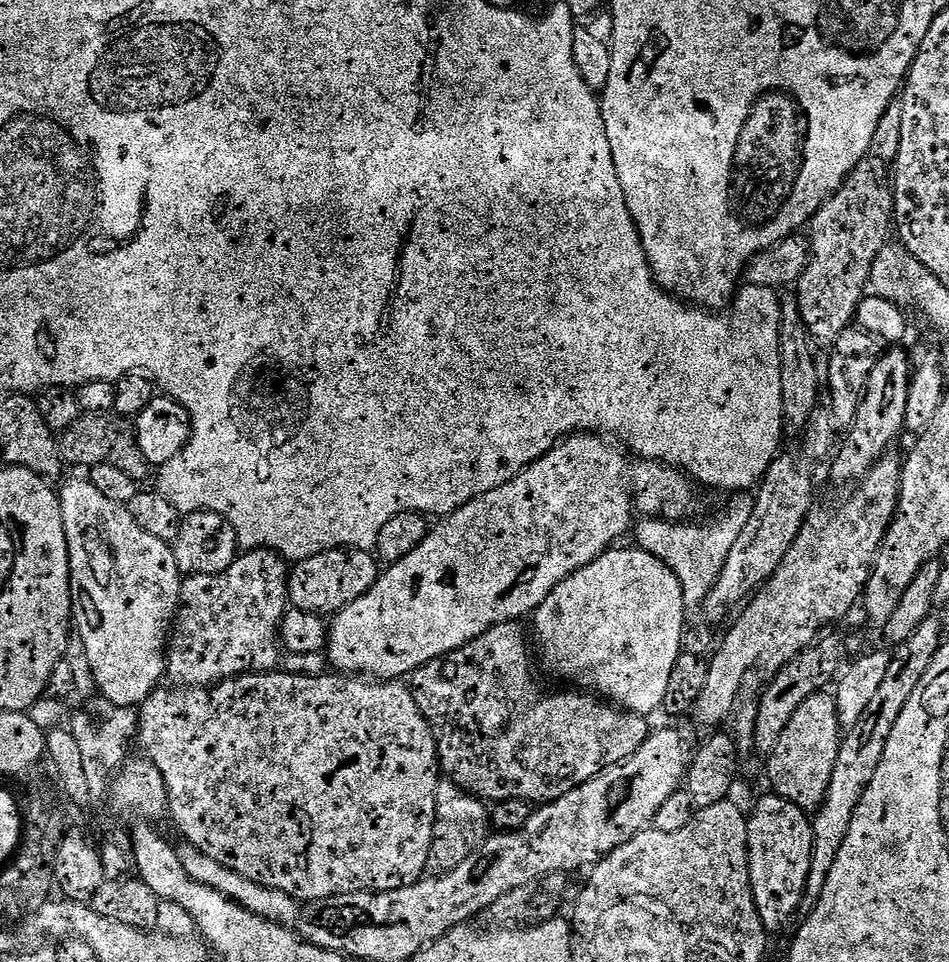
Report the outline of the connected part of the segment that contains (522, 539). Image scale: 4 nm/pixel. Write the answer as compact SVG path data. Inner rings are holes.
M600 434L566 436L560 443L555 444L541 460L535 460L530 467L523 468L510 482L506 482L486 494L474 497L470 502L463 504L457 512L453 512L451 516L441 519L437 523L440 525L437 528L435 525L429 531L428 537L414 550L410 550L410 554L406 554L406 558L402 558L396 564L387 565L374 582L374 586L370 586L370 590L366 590L366 594L362 594L357 600L350 602L342 611L331 617L327 644L456 644L461 648L474 638L478 638L486 630L490 630L495 624L520 622L525 619L523 616L531 617L539 608L540 603L556 589L552 580L561 583L582 566L594 562L617 542L623 541L620 539L627 532L629 535L630 529L633 527L634 505L630 480L626 475L630 464L629 461L624 461L625 453L619 447L611 448L607 443L611 444Z

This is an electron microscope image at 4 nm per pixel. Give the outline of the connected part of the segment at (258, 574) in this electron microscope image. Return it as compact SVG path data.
M253 548L237 555L230 570L222 574L198 574L183 581L180 604L167 645L167 679L176 686L211 686L246 672L271 672L282 653L280 623L290 607L288 574L290 568L279 552Z

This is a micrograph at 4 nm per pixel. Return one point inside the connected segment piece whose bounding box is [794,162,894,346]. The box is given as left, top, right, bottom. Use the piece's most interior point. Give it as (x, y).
(846, 233)

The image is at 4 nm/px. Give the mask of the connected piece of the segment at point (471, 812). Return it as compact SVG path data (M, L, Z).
M447 778L441 779L436 791L436 817L434 818L434 838L430 842L428 868L433 873L449 872L454 866L462 866L474 850L487 842L490 835L490 808L479 796L459 788Z

